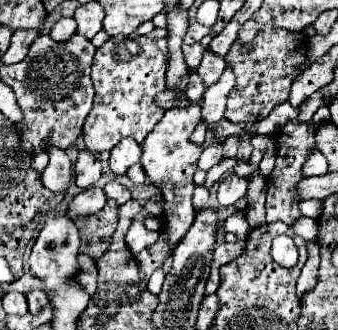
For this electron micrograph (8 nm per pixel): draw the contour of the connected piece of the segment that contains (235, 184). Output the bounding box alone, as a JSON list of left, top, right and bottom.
[217,174,249,208]

